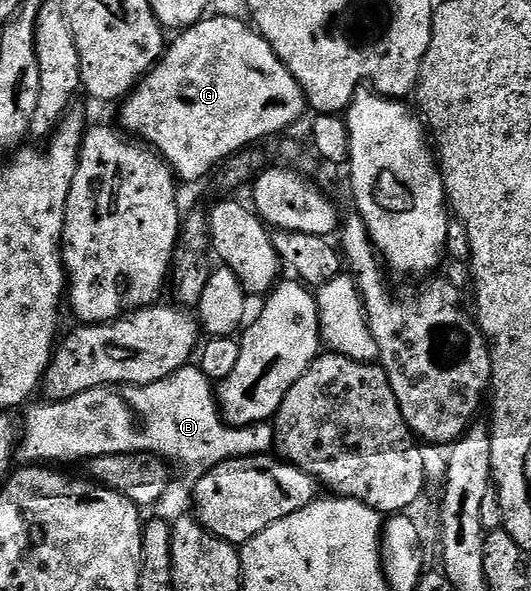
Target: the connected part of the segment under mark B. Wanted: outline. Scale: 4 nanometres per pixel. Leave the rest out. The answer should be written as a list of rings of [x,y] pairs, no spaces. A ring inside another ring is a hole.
[[[195,364],[149,386],[107,385],[95,387],[76,398],[42,403],[26,407],[25,430],[22,429],[19,442],[20,457],[32,458],[30,461],[35,464],[57,464],[65,459],[85,462],[109,454],[153,453],[169,462],[177,460],[192,476],[200,476],[213,466],[235,457],[266,455],[275,442],[275,430],[270,423],[248,428],[227,424],[219,410],[213,382]]]

